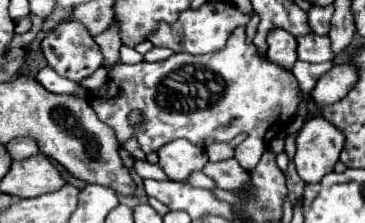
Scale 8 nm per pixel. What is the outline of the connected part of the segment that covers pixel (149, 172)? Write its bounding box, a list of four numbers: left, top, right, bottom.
[133,158,167,180]

